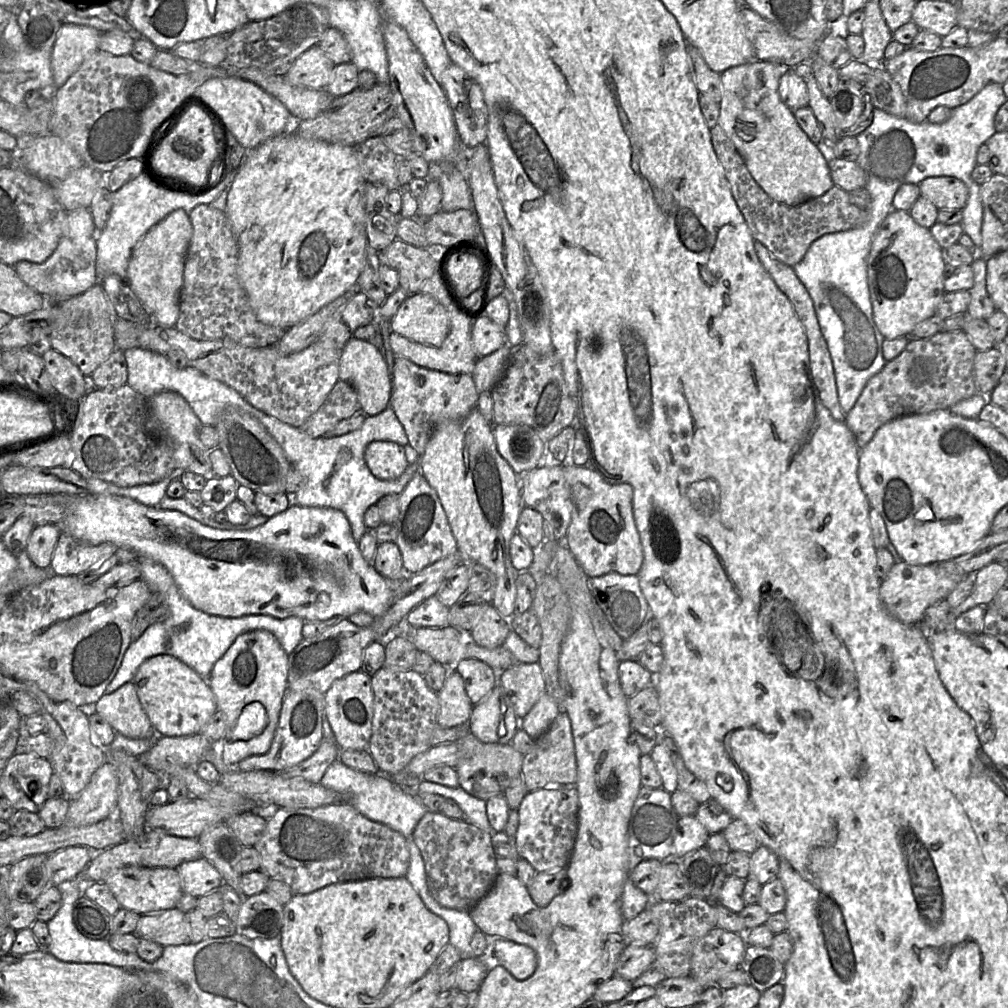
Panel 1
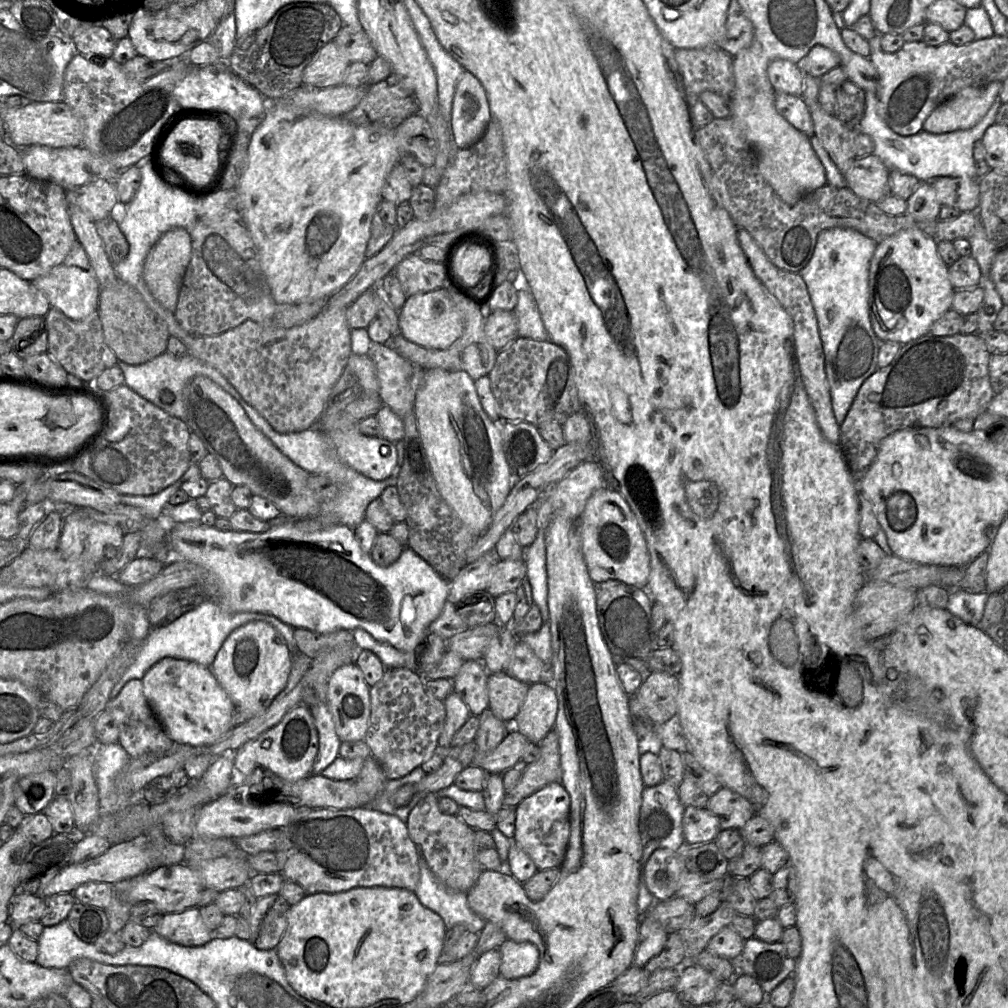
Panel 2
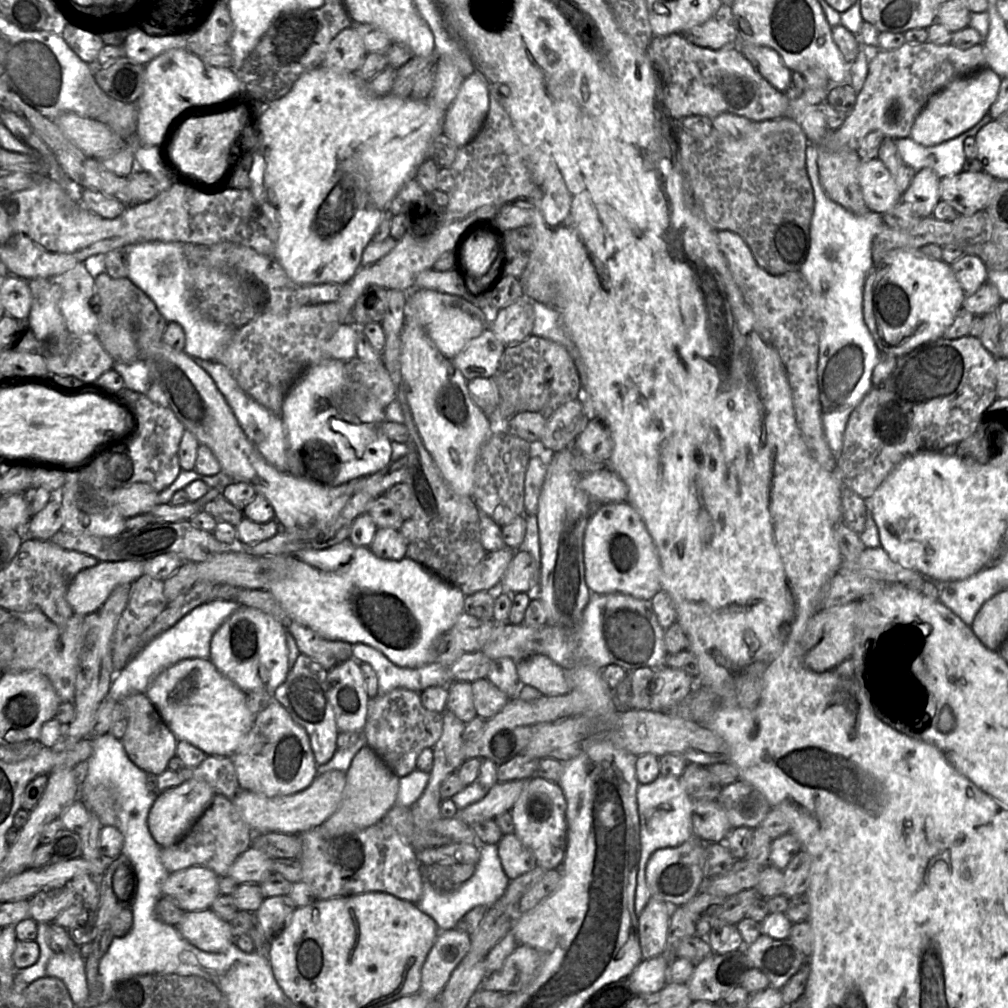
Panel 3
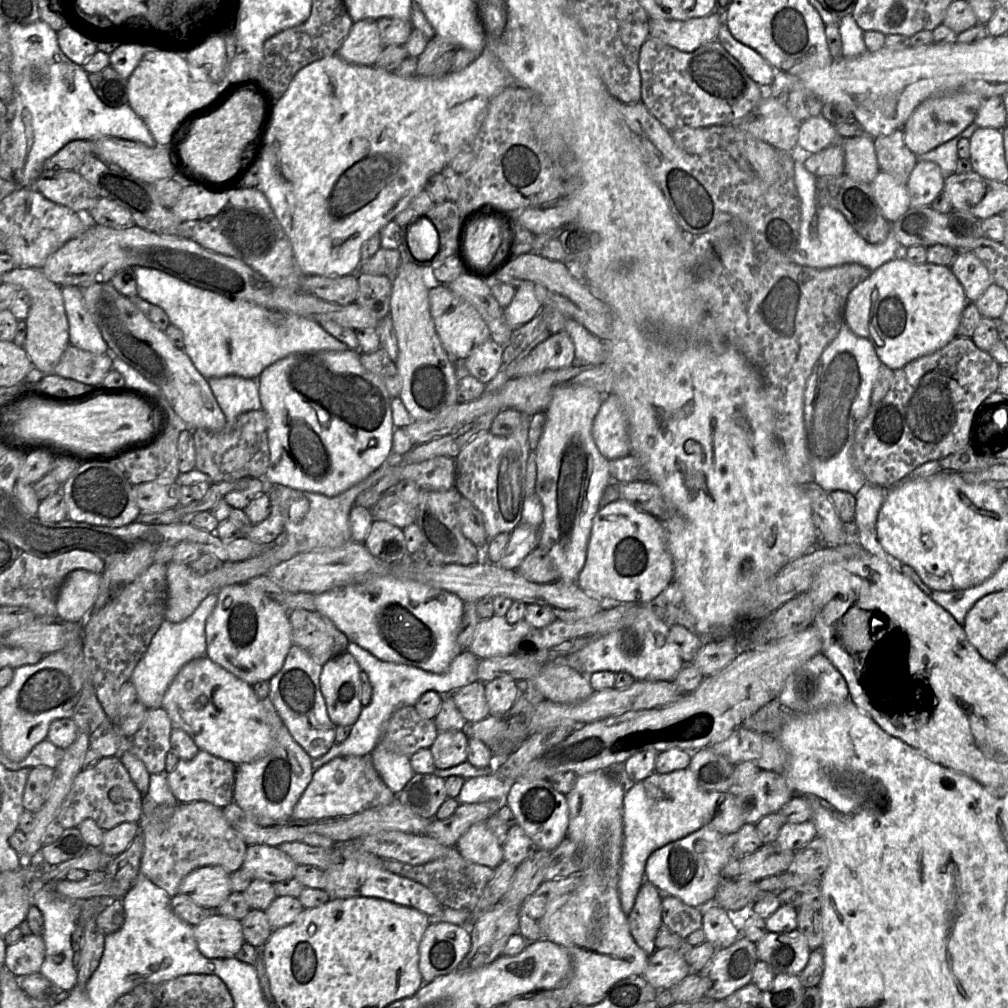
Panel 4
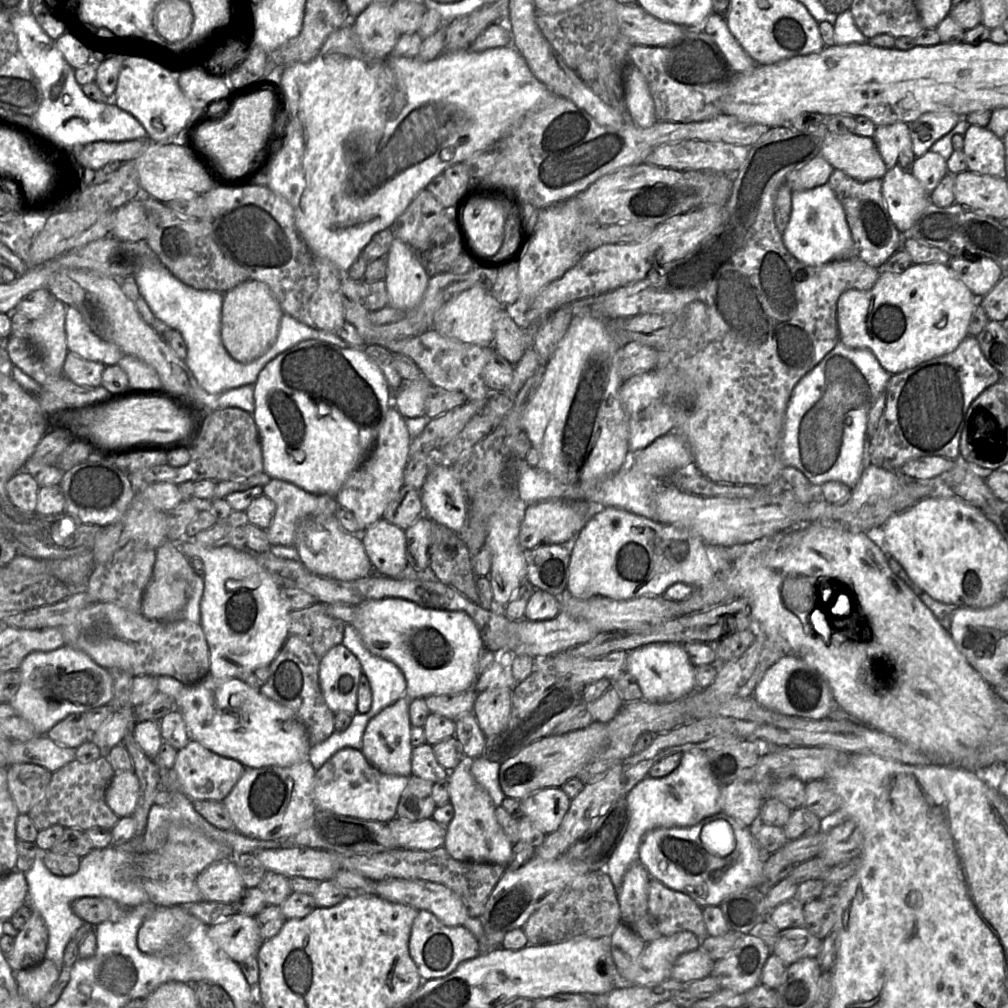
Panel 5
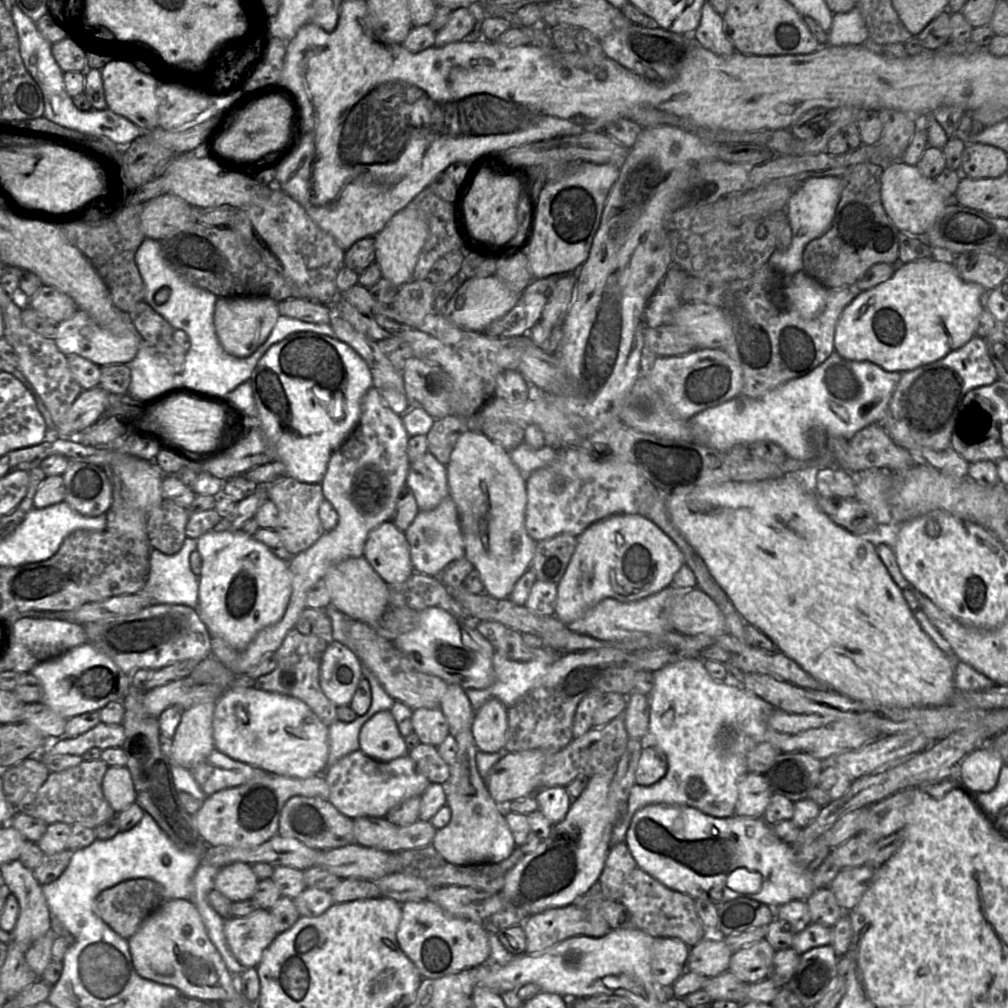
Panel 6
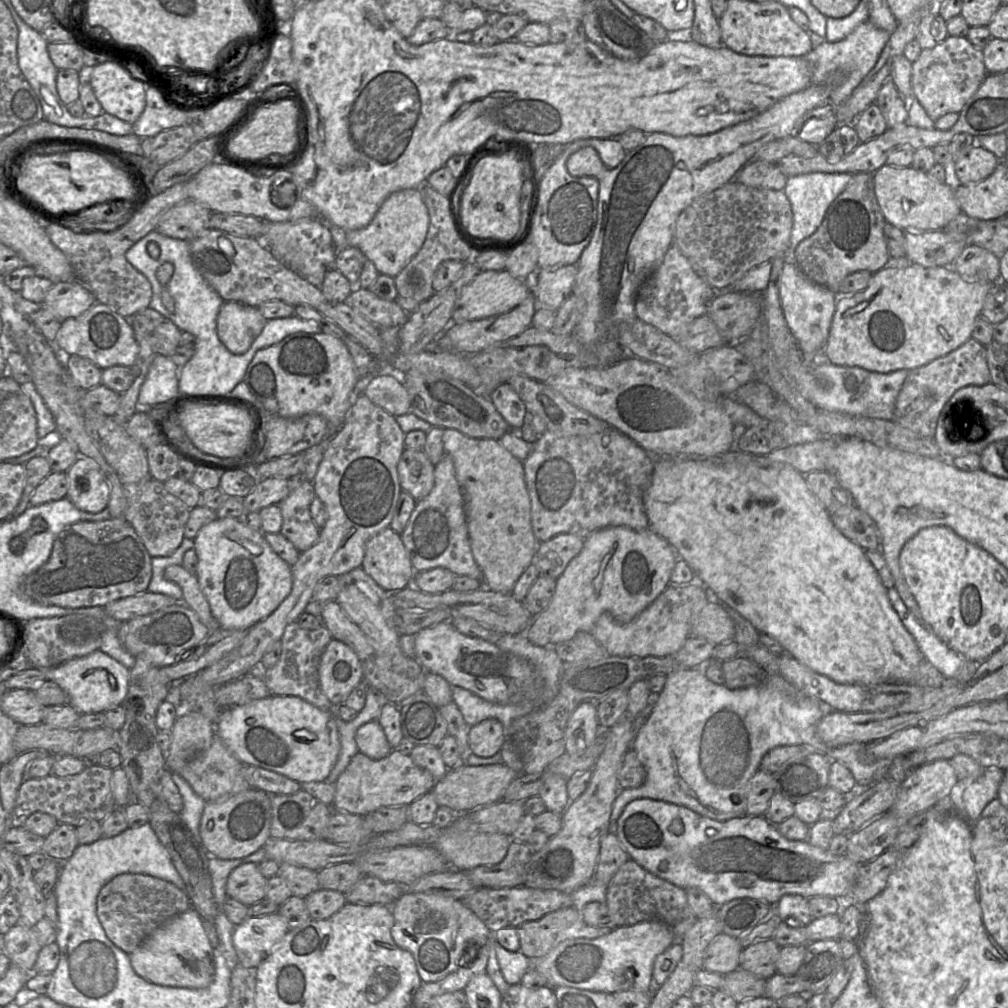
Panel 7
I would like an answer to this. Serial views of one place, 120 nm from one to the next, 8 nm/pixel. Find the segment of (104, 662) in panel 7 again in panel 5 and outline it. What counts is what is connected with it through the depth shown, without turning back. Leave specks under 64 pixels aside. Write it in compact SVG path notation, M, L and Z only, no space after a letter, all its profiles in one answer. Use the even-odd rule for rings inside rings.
M66 644L52 651L28 654L18 671L20 687L8 704L30 722L39 735L46 735L67 716L109 704L113 698L113 680L109 670Z

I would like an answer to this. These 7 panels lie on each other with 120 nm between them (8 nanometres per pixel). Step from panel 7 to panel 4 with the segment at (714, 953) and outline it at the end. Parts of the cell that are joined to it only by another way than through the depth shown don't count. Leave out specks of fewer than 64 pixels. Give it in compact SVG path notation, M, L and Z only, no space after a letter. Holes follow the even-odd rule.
M657 949L649 956L643 978L655 989L671 989L691 973L683 950Z

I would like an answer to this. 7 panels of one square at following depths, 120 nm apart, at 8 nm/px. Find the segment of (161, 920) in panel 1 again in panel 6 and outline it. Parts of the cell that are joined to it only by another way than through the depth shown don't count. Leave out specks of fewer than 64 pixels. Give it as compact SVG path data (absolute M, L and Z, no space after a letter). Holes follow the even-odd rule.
M258 909L245 917L224 920L224 934L232 954L244 969L256 968L262 960L264 951L279 934L271 911Z

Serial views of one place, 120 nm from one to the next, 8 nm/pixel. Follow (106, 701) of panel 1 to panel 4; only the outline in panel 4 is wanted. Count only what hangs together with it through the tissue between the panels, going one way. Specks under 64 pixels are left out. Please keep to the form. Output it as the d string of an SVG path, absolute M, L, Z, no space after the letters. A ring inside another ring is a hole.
M163 708L148 709L137 732L129 739L129 750L143 762L150 775L165 772L165 761L171 751L173 723Z

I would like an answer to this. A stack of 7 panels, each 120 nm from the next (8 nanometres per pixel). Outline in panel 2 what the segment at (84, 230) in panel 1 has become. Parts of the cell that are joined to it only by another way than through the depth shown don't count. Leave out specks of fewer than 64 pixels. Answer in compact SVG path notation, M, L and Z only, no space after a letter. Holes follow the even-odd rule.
M79 242L74 245L62 263L32 282L47 297L51 307L60 310L72 320L83 320L98 311L101 287L90 259Z

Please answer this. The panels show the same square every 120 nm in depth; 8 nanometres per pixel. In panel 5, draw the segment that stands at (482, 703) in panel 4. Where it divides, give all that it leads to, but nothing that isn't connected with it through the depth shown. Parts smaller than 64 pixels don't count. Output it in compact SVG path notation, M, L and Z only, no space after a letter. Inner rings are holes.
M472 688L459 693L430 695L424 699L430 714L456 721L466 713L473 713L477 694Z

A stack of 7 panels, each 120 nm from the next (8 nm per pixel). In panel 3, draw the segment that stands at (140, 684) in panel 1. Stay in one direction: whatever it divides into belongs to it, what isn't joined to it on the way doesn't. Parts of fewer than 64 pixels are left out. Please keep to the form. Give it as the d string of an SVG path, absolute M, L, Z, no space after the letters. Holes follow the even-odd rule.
M185 659L165 668L152 679L151 684L146 690L146 696L156 708L167 727L176 736L177 740L189 742L208 756L231 757L238 750L241 741L249 734L254 724L254 716L246 706L246 693L219 672L210 659Z

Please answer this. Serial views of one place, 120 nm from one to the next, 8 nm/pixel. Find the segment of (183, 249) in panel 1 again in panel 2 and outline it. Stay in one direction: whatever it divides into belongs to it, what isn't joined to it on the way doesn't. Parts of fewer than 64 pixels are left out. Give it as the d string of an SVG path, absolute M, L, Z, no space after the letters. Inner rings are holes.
M184 228L164 233L149 251L144 264L144 280L152 296L166 309L175 312L181 283L192 256L192 238Z

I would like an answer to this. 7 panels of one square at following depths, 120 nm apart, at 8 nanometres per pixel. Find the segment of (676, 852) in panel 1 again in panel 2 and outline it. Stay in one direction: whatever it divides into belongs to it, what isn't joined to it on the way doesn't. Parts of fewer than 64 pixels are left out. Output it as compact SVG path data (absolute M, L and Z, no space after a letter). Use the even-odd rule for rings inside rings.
M685 807L682 823L687 846L714 841L721 831L717 816L706 807Z

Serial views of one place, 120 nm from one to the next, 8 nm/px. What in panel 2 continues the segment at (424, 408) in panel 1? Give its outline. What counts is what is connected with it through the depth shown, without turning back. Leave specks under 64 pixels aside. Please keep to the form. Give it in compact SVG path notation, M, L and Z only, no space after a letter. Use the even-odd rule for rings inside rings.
M371 341L368 355L377 369L379 394L384 405L402 419L414 412L416 393L425 369L398 354L388 344Z

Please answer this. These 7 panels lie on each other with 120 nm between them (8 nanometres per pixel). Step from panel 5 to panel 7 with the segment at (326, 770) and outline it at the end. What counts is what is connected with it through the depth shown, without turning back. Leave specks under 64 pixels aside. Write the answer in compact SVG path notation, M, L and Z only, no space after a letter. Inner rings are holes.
M393 749L385 758L374 760L361 752L356 753L335 785L332 809L365 816L380 808L408 806L430 792L437 780L426 769L418 766L409 755Z

